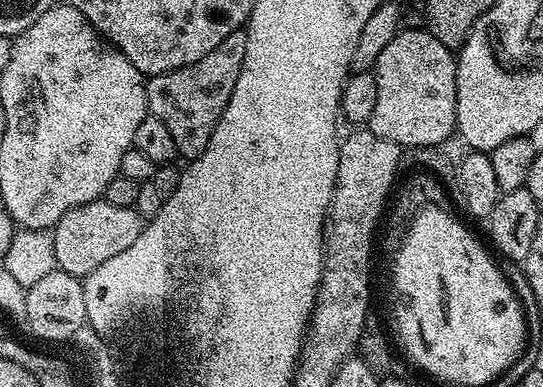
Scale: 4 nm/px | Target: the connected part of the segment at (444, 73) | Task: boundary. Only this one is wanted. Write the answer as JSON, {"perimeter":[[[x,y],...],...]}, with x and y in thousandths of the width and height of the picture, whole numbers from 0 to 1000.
{"perimeter":[[[788,75],[733,78],[729,93],[698,134],[694,163],[683,183],[691,196],[694,245],[691,289],[683,289],[676,333],[705,362],[720,362],[727,375],[751,382],[810,380],[827,354],[836,354],[842,333],[842,155],[836,132],[823,127]]]}

